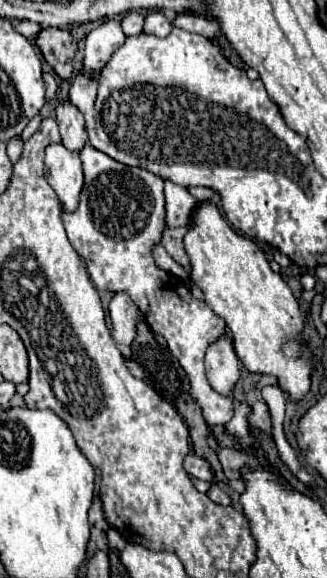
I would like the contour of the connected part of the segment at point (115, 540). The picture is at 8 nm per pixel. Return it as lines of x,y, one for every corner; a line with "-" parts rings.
113,527
107,532
108,545
111,549
116,549
118,551
122,551
128,541
117,531
117,529
113,529

